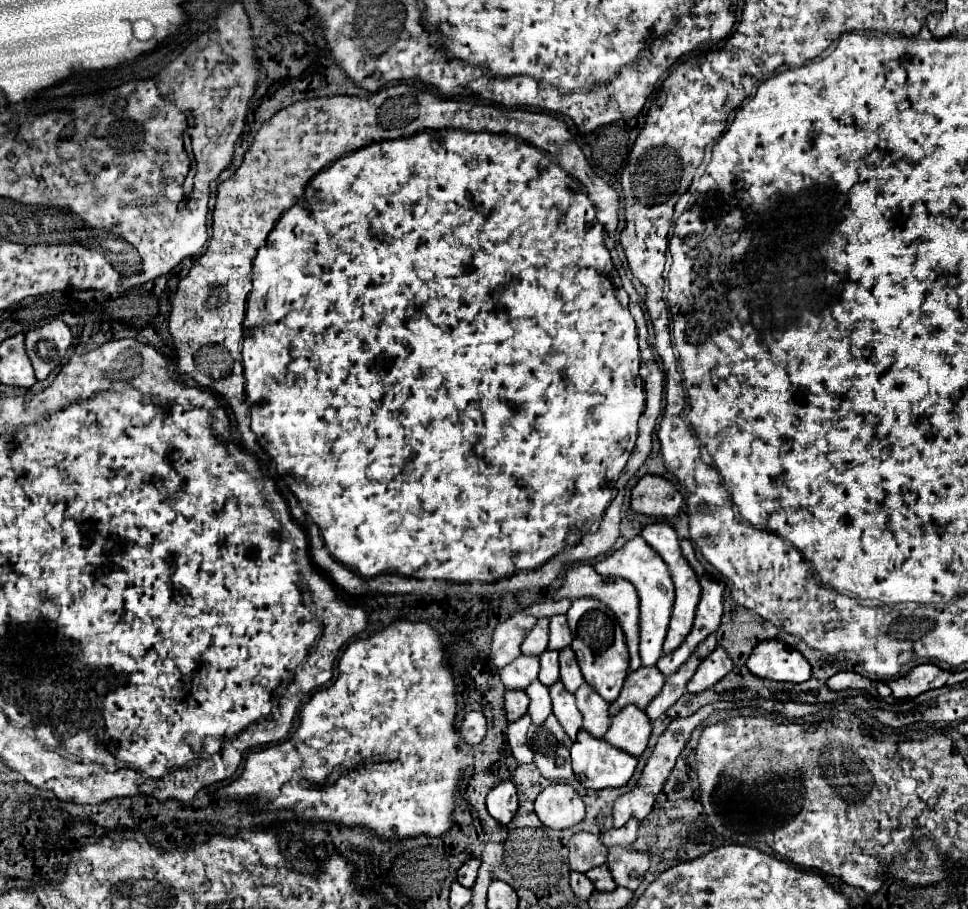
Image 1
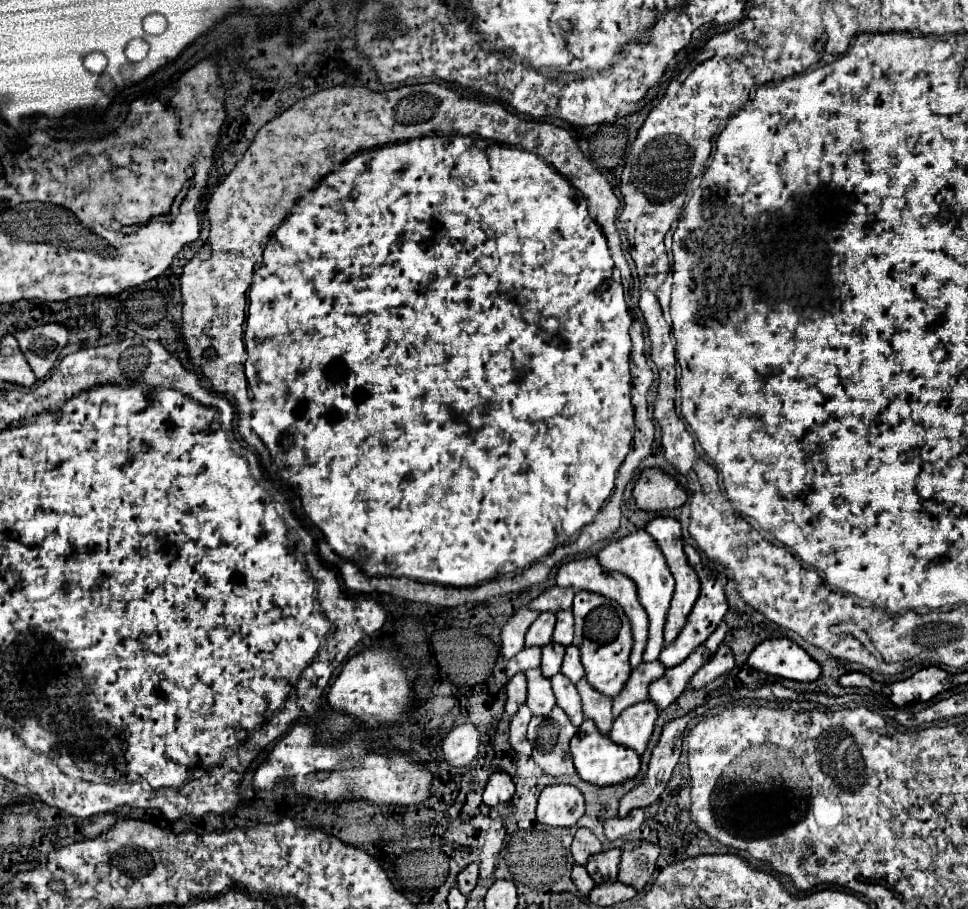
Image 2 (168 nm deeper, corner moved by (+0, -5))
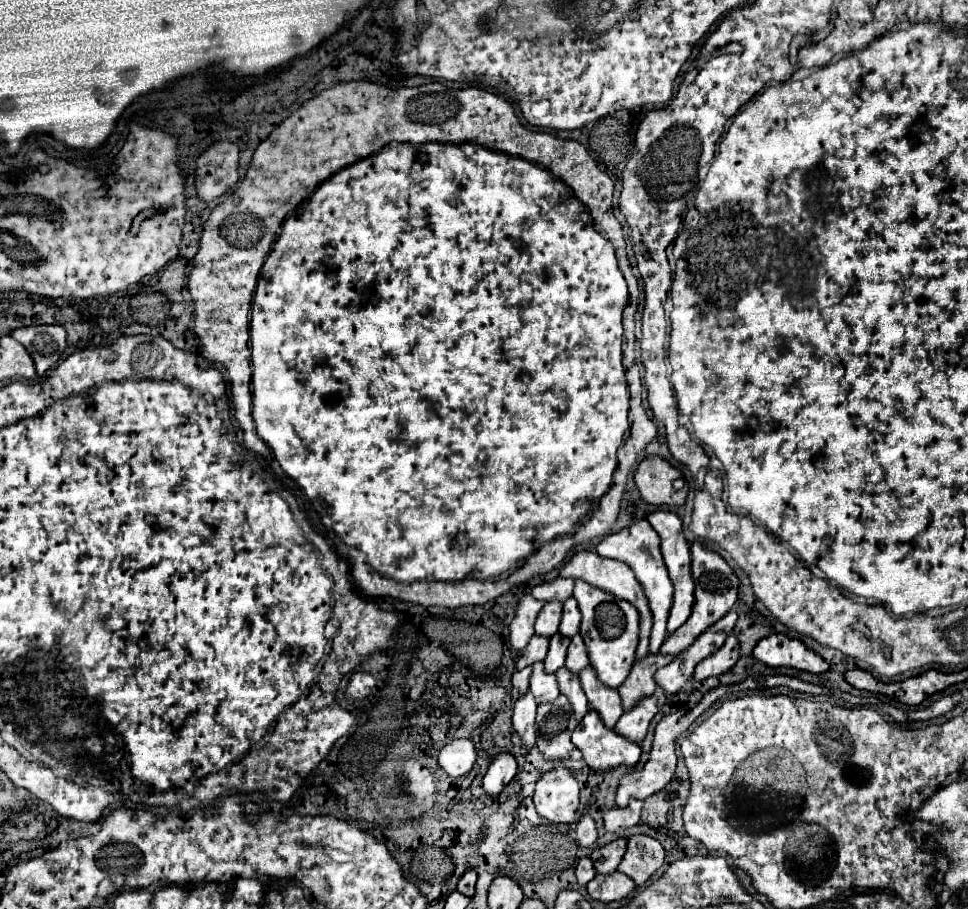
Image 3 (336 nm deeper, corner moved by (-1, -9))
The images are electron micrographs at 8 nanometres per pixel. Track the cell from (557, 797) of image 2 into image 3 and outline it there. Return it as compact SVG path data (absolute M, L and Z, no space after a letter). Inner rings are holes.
M559 766L539 778L533 802L541 818L571 824L577 820L577 808L579 808L577 780L567 768Z

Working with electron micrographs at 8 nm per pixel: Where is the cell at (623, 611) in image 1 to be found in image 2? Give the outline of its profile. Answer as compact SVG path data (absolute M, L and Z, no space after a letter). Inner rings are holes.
M588 556L588 558L564 562L564 564L558 568L556 584L558 584L560 588L568 588L568 586L570 586L570 588L574 588L574 590L590 590L590 592L596 592L596 594L602 594L602 596L606 596L606 598L612 598L612 600L620 602L620 604L624 606L624 612L626 612L628 618L630 618L632 632L634 632L634 648L632 648L632 654L630 654L630 666L636 668L636 666L642 662L642 654L644 654L644 648L646 648L646 642L648 642L648 616L646 616L646 610L642 608L642 604L638 602L636 584L634 584L628 576L622 576L622 572L602 570L600 564L598 564L598 558L596 558L596 556Z

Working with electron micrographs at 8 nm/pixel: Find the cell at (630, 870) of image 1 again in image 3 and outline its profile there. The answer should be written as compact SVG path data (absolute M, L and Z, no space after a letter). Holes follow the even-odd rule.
M645 834L629 838L627 852L619 864L619 872L629 876L637 886L643 886L663 864L665 850L663 846Z

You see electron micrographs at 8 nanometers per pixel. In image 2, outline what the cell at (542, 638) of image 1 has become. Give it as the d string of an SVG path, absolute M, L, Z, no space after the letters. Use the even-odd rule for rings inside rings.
M542 612L526 634L526 646L546 646L552 642L552 630L556 624L554 612Z

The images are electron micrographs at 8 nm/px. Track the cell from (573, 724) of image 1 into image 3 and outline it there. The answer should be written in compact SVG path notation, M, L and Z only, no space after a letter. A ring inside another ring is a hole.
M559 668L559 670L555 672L555 676L557 676L559 692L569 698L569 704L571 704L571 708L573 708L573 714L575 714L575 718L581 722L583 716L589 712L589 706L587 706L585 692L583 692L577 676L573 676L573 672L569 672L567 668Z

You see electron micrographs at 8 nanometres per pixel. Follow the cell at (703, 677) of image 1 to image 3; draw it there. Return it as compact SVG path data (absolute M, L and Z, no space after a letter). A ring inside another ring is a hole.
M729 636L721 650L717 650L715 654L711 654L703 662L699 662L699 666L695 668L693 678L697 682L703 682L711 676L721 676L727 670L731 670L737 660L739 660L739 642L737 642L735 636Z

